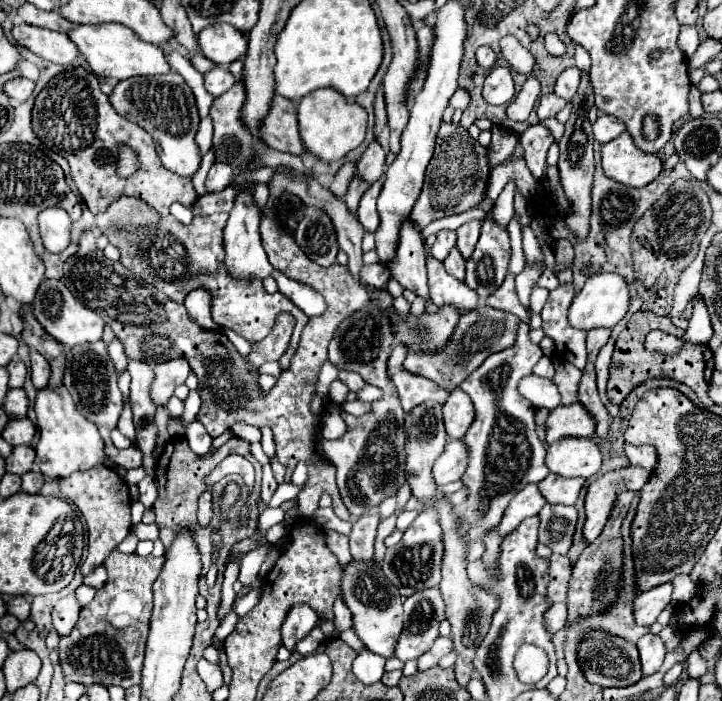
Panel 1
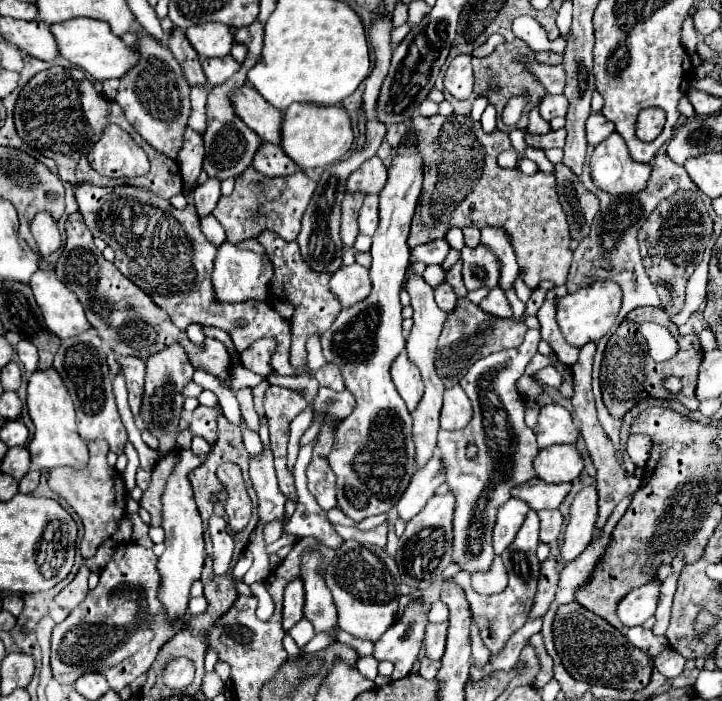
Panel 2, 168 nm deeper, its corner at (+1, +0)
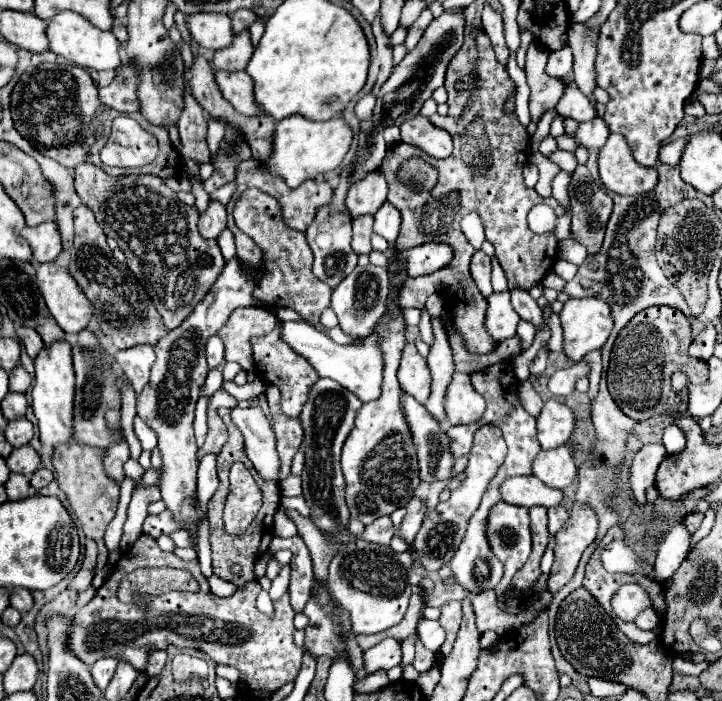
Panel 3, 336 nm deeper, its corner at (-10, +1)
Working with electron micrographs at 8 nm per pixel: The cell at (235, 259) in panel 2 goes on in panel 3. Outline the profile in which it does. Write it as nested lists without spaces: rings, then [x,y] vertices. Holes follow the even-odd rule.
[[[234,258],[226,262],[222,274],[210,288],[208,296],[204,296],[192,314],[176,328],[170,330],[164,338],[154,344],[156,362],[150,370],[150,380],[144,390],[138,394],[136,410],[138,416],[158,434],[158,450],[162,456],[162,478],[160,478],[160,492],[162,500],[166,502],[168,510],[174,514],[178,522],[188,520],[192,524],[190,532],[196,526],[196,442],[194,442],[194,406],[200,396],[200,388],[208,374],[208,364],[204,356],[206,342],[212,335],[217,335],[218,330],[226,324],[228,316],[238,307],[250,305],[260,306],[252,292],[261,279],[262,274],[245,277],[245,272],[240,268],[240,262]]]

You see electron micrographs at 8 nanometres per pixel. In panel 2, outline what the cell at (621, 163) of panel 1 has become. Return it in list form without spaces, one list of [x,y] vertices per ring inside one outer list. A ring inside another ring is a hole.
[[[611,133],[593,151],[591,177],[607,193],[637,193],[645,189],[651,177],[651,165],[633,161],[623,137]]]

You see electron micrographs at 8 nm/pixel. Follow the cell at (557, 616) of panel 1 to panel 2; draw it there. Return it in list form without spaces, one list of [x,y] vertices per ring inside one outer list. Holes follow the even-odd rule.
[[[533,617],[529,619],[507,643],[507,647],[499,653],[499,655],[491,655],[489,663],[483,667],[483,669],[477,669],[475,665],[471,667],[471,679],[473,681],[481,681],[483,677],[489,677],[491,673],[497,673],[497,671],[511,671],[517,661],[519,661],[519,655],[523,651],[523,647],[529,643],[531,635],[539,633],[543,627],[543,617]]]

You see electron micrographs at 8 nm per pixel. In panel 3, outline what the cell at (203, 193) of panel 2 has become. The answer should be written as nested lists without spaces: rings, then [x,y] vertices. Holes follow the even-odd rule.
[[[210,202],[208,210],[198,220],[200,236],[206,240],[216,240],[226,228],[226,208],[220,202]]]

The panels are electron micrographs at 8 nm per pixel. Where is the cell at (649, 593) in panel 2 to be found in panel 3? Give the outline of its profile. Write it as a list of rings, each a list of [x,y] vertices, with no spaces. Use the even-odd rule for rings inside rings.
[[[630,582],[630,584],[624,584],[618,594],[612,596],[612,610],[614,614],[624,620],[624,622],[632,622],[634,616],[638,616],[640,610],[644,610],[646,606],[652,606],[650,604],[650,596],[646,594],[646,590],[636,584],[636,582]]]

